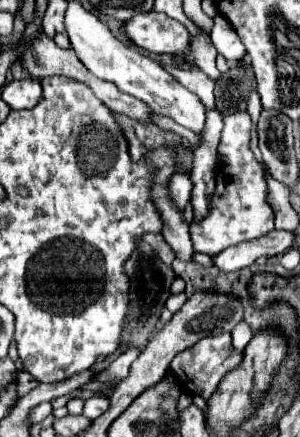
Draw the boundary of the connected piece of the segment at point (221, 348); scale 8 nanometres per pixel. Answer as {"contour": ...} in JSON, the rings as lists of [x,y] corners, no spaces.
{"contour":[[[221,333],[215,337],[205,337],[199,343],[195,343],[193,347],[189,347],[189,351],[183,351],[181,355],[177,355],[177,359],[171,361],[171,373],[177,381],[177,385],[183,391],[201,395],[203,399],[209,399],[211,393],[217,389],[219,381],[241,363],[243,355],[233,347],[231,343],[231,335],[229,333]]]}

